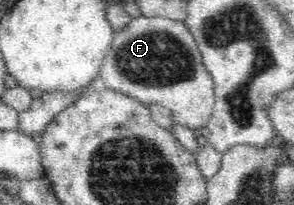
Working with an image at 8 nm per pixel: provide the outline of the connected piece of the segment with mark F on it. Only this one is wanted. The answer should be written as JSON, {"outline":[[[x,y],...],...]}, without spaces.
{"outline":[[[139,16],[115,32],[100,77],[102,86],[145,105],[161,105],[172,112],[176,124],[202,128],[215,105],[213,77],[204,67],[200,50],[180,20]]]}

